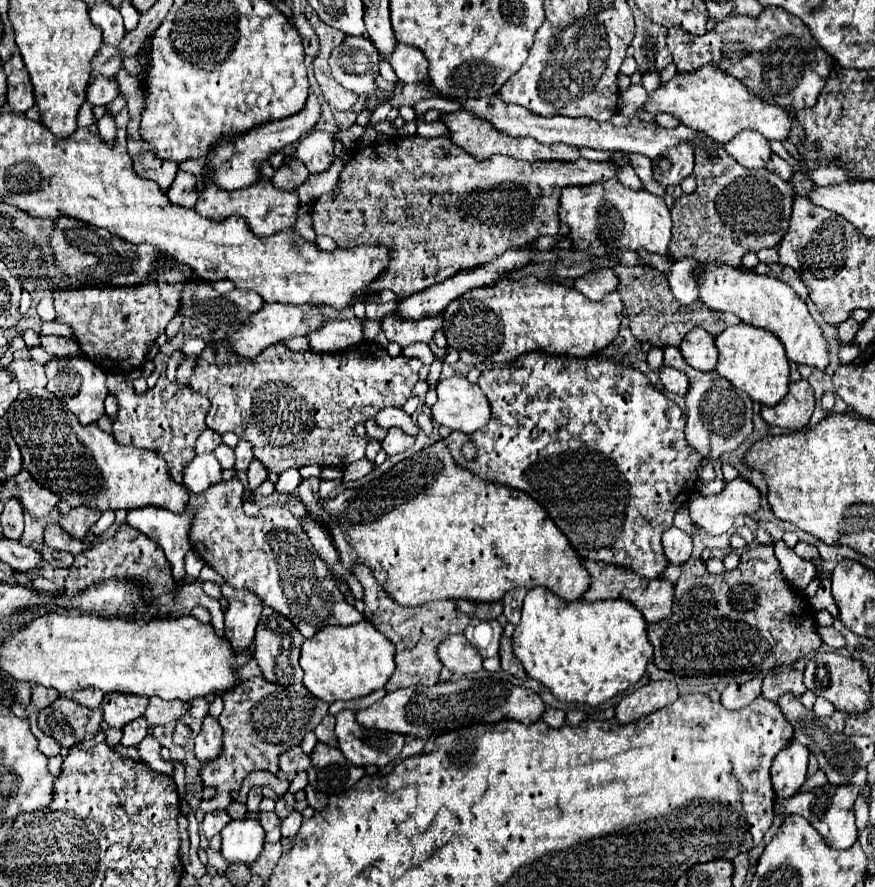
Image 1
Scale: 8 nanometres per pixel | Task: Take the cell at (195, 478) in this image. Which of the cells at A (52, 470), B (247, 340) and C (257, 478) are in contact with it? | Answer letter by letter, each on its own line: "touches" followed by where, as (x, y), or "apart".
A: touches (185, 486)
B: apart
C: apart

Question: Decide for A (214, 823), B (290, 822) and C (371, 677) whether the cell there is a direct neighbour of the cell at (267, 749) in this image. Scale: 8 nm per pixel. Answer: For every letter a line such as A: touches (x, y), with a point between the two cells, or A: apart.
A: touches (214, 811)
B: apart
C: touches (314, 695)

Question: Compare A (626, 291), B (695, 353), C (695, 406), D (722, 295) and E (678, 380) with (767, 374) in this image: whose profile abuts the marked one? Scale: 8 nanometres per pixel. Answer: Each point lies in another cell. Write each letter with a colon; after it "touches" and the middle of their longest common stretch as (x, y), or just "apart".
A: touches (726, 328)
B: touches (717, 353)
C: touches (736, 387)
D: touches (772, 333)
E: apart

